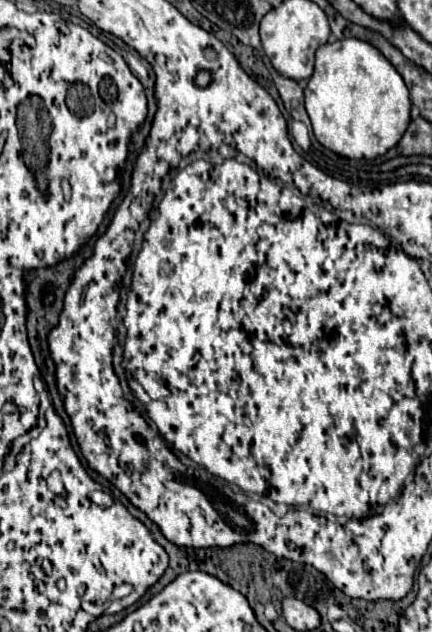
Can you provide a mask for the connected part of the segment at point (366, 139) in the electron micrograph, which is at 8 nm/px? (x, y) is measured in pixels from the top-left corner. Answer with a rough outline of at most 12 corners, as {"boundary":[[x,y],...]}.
{"boundary":[[359,38],[323,44],[315,138],[361,160],[409,126],[409,90]]}

